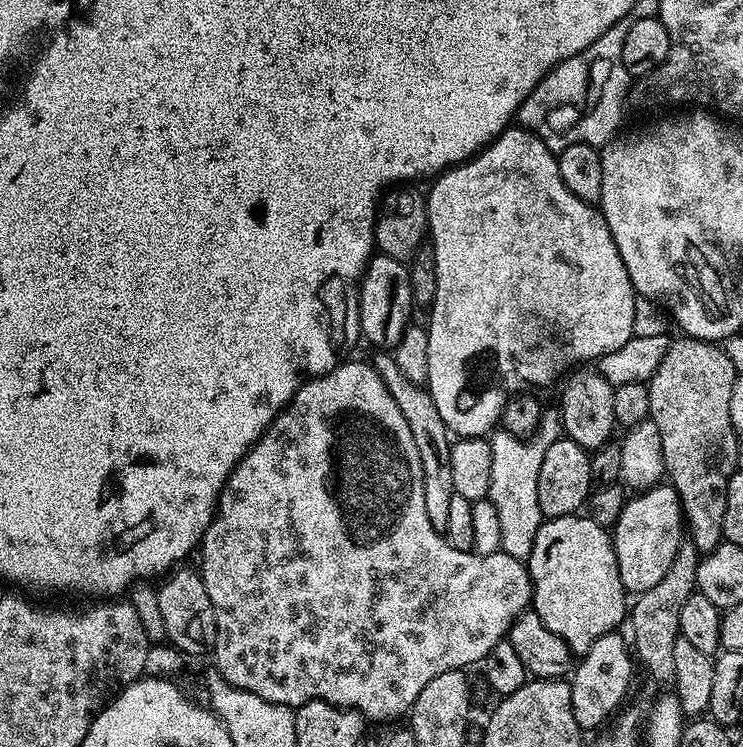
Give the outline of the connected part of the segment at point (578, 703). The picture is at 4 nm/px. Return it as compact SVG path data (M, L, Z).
M619 631L602 634L602 638L598 638L598 642L594 642L594 646L590 646L590 650L579 657L571 673L570 702L574 710L574 718L581 730L596 727L599 729L607 725L617 709L625 703L624 695L632 684L634 656L630 651L629 641L625 637L624 641L620 635Z

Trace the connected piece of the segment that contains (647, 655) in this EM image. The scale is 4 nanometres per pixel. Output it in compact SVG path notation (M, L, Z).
M690 542L680 545L674 562L666 575L645 592L639 593L630 604L630 624L632 620L631 643L634 645L634 656L640 664L657 680L666 686L672 684L674 678L674 642L680 639L678 613L686 598L696 591L696 571L700 565L701 553Z

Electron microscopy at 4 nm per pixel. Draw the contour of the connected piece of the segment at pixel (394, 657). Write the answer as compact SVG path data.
M351 360L337 364L334 370L330 370L324 376L305 379L296 389L296 393L292 395L292 401L281 410L274 418L272 425L256 440L246 455L236 463L236 469L228 475L224 489L220 491L220 499L216 502L216 513L212 515L210 526L206 530L203 540L200 541L198 571L204 580L206 594L210 594L210 602L214 602L214 614L218 626L214 649L214 657L216 656L214 668L215 671L222 674L222 678L226 678L226 682L239 688L245 688L250 694L258 694L258 698L266 698L266 702L281 704L293 710L301 708L311 700L324 700L327 704L333 704L339 708L352 708L356 712L361 712L365 721L368 722L396 720L403 712L404 715L411 713L412 704L418 698L418 694L422 694L422 690L426 686L426 682L430 682L430 678L438 678L438 674L446 674L446 670L464 670L469 667L467 664L479 665L484 661L486 654L490 654L490 650L494 650L494 646L498 646L498 642L507 637L512 623L523 612L529 611L532 603L532 580L528 576L528 565L525 561L511 557L504 551L485 556L478 556L473 551L463 552L450 546L441 532L434 530L434 526L430 526L430 517L426 514L426 498L422 495L422 462L418 462L418 446L414 446L414 437L410 435L410 426L406 426L406 418L402 418L402 410L398 410L398 402L394 402L394 398L390 398L390 390L386 390L386 384L376 373L375 367L371 363L363 364L360 360Z

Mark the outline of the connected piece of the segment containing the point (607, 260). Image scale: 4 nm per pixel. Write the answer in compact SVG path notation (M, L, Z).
M505 128L488 147L477 152L472 159L441 172L431 184L432 189L426 192L427 235L430 242L432 240L432 260L436 263L436 293L432 296L432 313L426 322L429 340L429 374L426 387L434 398L434 406L438 406L438 414L442 414L442 422L448 427L449 433L460 438L483 437L501 423L504 407L510 399L507 384L512 384L515 380L520 384L526 383L535 368L538 383L552 384L559 378L560 372L569 371L567 368L575 360L596 362L600 357L610 354L610 350L626 346L626 342L633 337L638 293L630 282L630 274L626 274L622 254L618 254L618 246L603 215L593 205L582 202L582 198L566 190L566 182L562 182L562 174L558 174L556 156L527 128Z

